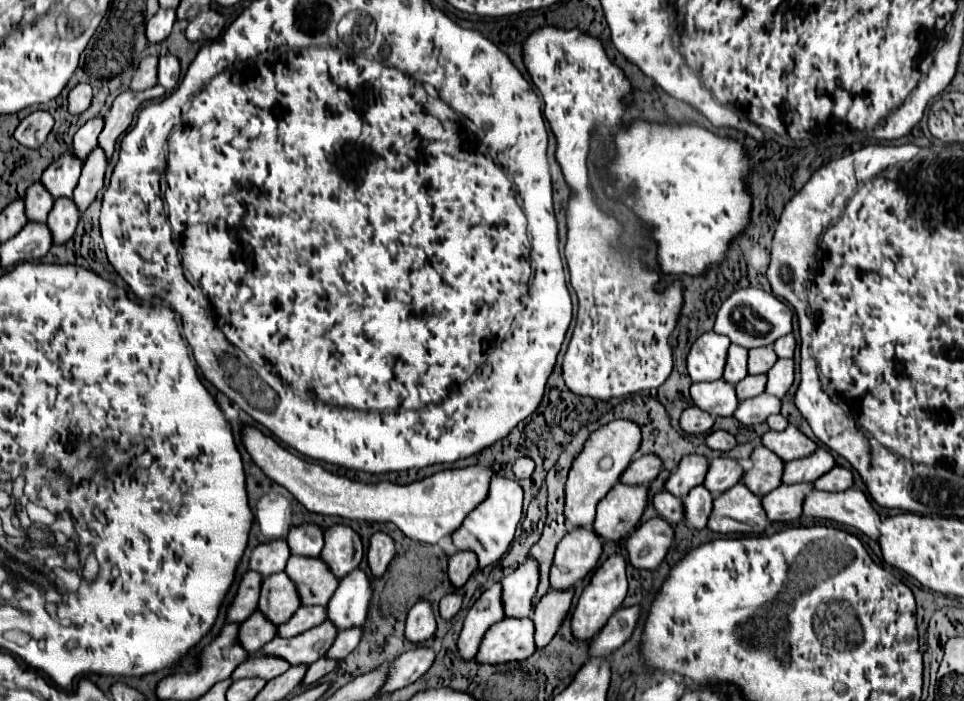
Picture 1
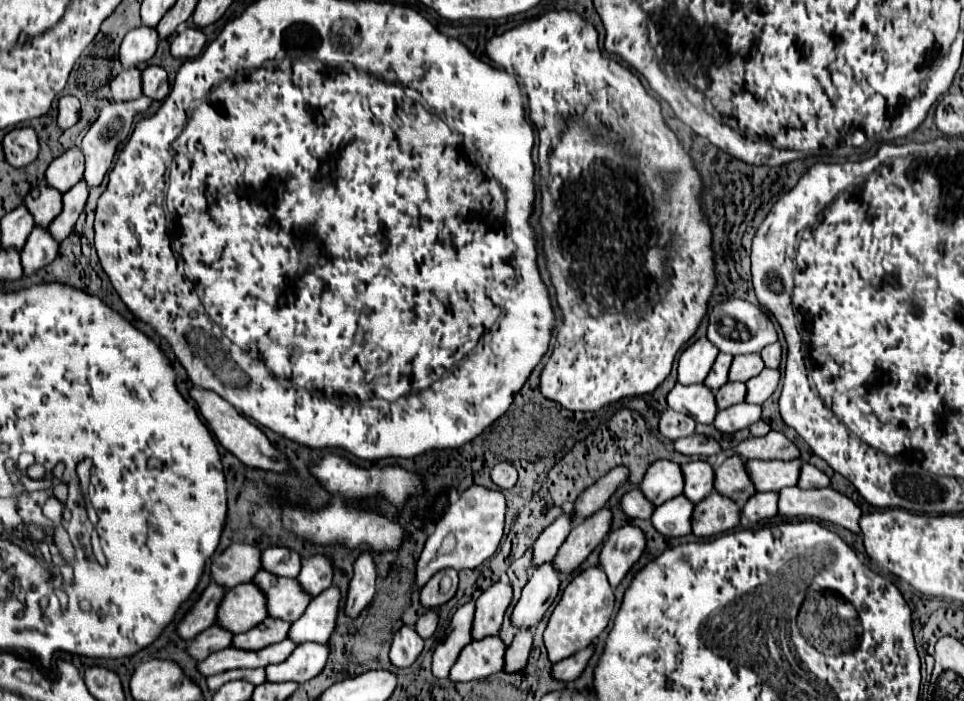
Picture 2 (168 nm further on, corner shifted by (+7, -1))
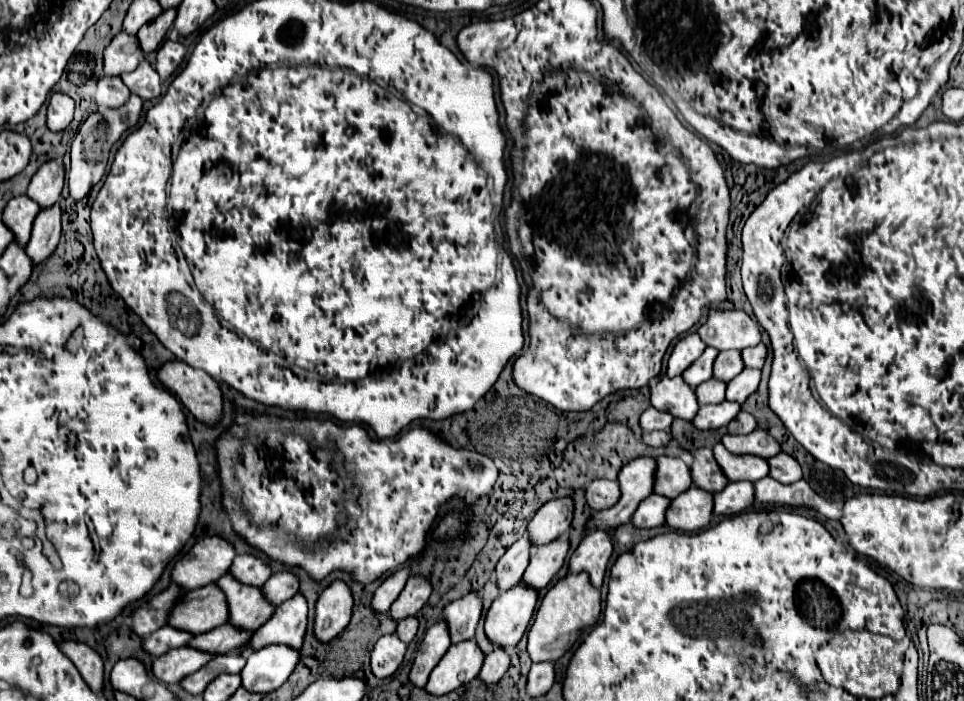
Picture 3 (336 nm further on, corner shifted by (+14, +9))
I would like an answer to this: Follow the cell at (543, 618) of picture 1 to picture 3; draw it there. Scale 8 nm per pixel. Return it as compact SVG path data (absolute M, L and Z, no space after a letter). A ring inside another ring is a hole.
M494 647L494 651L484 659L478 679L482 683L498 683L504 677L504 673L508 671L508 667L510 667L510 655L504 649Z

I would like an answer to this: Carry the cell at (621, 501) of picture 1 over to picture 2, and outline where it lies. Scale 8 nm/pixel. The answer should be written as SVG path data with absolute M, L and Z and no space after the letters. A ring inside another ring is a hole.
M603 507L601 511L577 523L569 533L569 539L565 539L559 553L555 555L555 567L559 567L563 575L579 567L587 559L587 555L607 539L611 523L613 523L613 511L609 507Z

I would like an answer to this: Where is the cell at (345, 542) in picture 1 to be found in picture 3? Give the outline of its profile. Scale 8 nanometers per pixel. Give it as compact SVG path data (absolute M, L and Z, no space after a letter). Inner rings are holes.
M284 571L284 573L274 573L264 585L262 585L262 595L270 605L280 605L294 597L298 593L298 579Z

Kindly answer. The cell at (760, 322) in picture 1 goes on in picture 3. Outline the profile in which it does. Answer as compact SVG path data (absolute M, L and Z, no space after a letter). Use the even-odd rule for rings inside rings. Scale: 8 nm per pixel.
M712 309L706 323L698 329L698 335L708 347L718 351L742 351L760 343L760 325L744 311Z

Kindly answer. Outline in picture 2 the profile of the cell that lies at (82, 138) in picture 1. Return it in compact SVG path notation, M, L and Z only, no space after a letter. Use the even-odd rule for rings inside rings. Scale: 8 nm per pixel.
M79 147L67 149L63 155L53 159L45 173L45 181L59 189L61 193L69 191L77 181L83 179L83 169L85 169L85 159Z

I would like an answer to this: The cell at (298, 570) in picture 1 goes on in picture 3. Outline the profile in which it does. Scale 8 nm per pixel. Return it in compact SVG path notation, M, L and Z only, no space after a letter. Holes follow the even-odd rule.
M230 573L220 577L216 585L226 595L228 623L236 629L254 631L258 625L264 625L276 609L274 605L266 605L266 599L262 599L262 593L258 593L258 589L234 581Z

